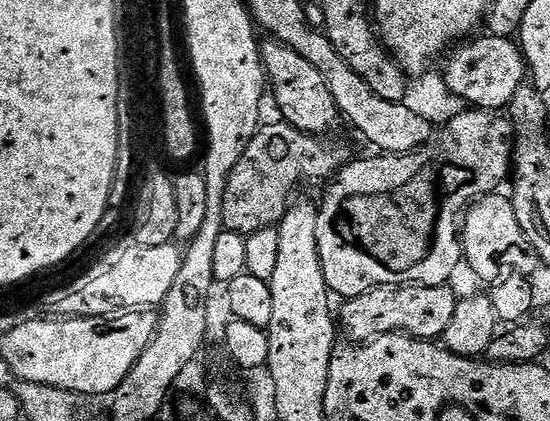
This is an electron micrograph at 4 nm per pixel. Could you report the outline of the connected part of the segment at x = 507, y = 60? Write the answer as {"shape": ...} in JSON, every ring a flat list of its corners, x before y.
{"shape":[[484,37,462,41,448,55,449,63,443,69,443,75,450,92,465,99,470,107,501,112,526,81,527,63,520,45,513,38]]}

